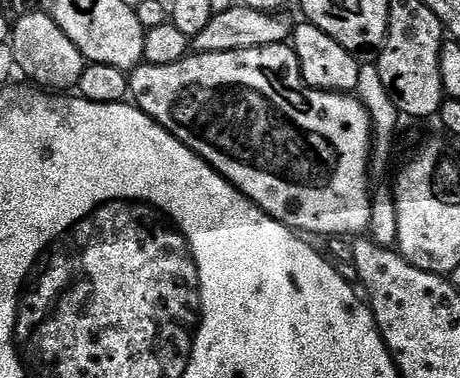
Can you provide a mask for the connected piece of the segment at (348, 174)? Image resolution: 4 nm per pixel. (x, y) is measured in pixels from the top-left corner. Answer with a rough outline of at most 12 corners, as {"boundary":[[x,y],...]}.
{"boundary":[[289,44],[129,96],[289,229],[362,235],[370,117]]}

